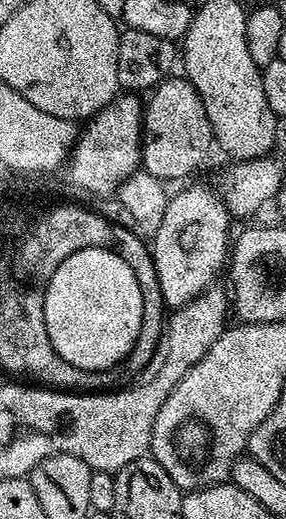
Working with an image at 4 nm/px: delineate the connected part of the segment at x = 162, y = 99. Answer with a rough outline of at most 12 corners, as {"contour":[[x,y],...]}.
{"contour":[[186,77],[143,109],[141,167],[191,175],[213,148],[209,113]]}

